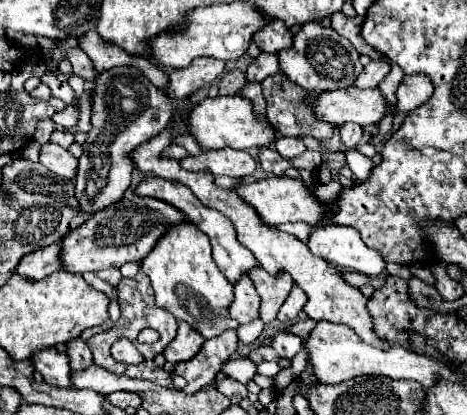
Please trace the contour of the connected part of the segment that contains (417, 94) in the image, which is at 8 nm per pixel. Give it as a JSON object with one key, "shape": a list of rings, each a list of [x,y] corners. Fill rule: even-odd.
{"shape":[[[425,74],[403,76],[397,88],[397,112],[411,112],[425,104],[433,94],[433,82]]]}

